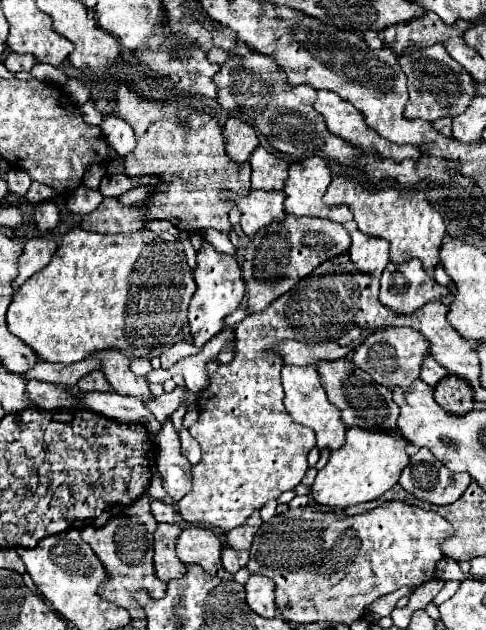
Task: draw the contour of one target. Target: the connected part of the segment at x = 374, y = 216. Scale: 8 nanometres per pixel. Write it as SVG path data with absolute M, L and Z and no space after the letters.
M336 175L332 183L326 189L324 203L344 203L354 215L354 221L358 229L366 235L382 237L390 241L390 259L396 263L404 263L410 259L420 259L428 275L432 275L432 267L440 263L438 249L442 241L446 239L446 227L438 211L426 201L424 191L418 191L418 195L404 195L392 187L380 187L380 189L366 189L364 183L356 181L354 177Z

